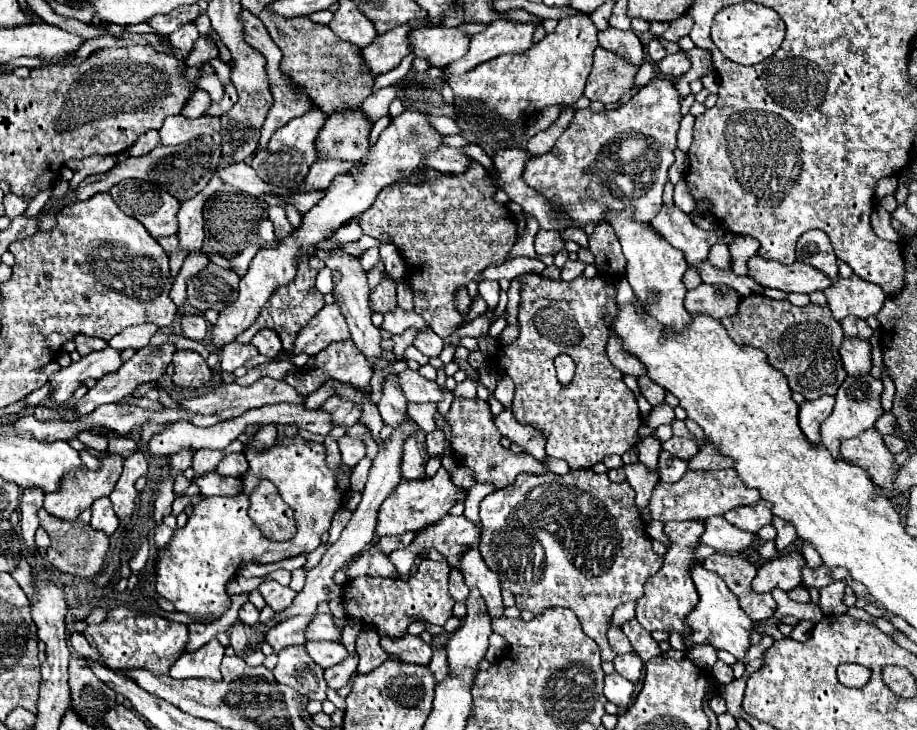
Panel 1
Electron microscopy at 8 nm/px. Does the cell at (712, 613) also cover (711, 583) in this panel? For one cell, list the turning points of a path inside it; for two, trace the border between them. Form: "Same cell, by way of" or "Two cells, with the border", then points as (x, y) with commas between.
Same cell, by way of (711, 599)

